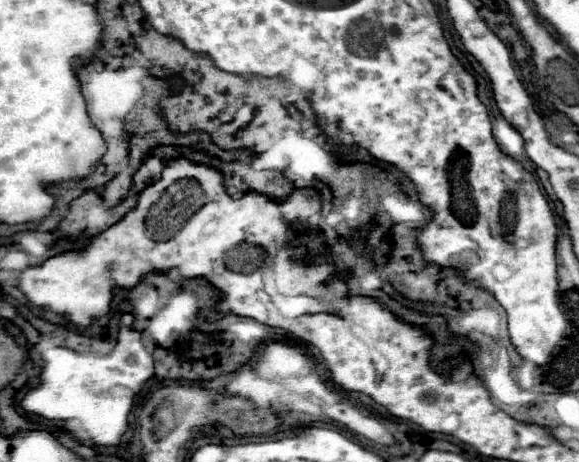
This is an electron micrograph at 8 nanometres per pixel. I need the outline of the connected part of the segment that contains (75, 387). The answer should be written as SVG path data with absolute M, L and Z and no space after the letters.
M125 312L119 320L119 334L117 334L117 344L113 352L105 356L95 356L95 354L77 354L67 348L49 348L41 356L45 360L43 372L41 372L41 386L35 390L29 390L27 396L23 398L21 406L27 412L39 414L49 420L71 420L77 418L83 422L84 433L79 435L72 431L72 436L80 441L90 441L95 446L111 446L119 444L123 432L129 428L127 416L133 406L133 396L141 390L143 382L153 376L153 358L151 354L143 348L141 344L141 332L133 328L135 316L131 312Z

